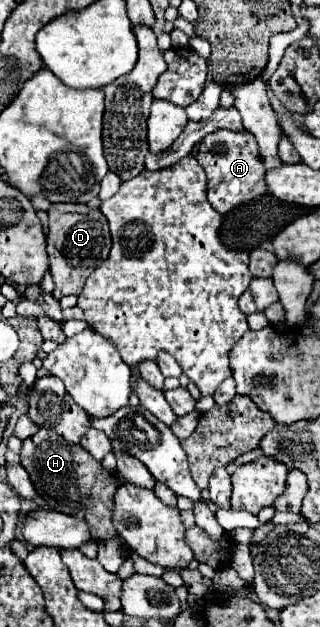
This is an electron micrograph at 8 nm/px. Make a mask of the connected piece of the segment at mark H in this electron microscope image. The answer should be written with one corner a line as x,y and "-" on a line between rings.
42,427
36,435
32,435
30,439
24,439
20,449
20,463
28,471
38,495
46,499
52,509
86,519
94,541
108,539
110,535
122,541
120,535
114,531
114,525
110,519
110,511
114,507
112,503
114,491
120,485
114,481
114,475
102,469
100,461
96,461
82,445
66,443
56,431

